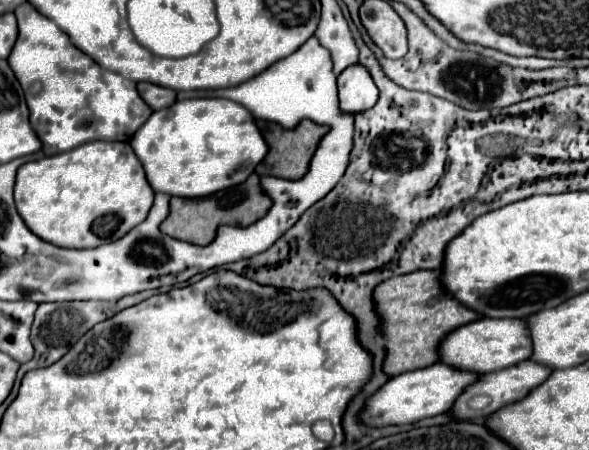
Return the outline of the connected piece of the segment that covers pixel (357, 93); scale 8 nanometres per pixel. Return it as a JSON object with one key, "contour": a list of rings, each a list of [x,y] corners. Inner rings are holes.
{"contour":[[[354,64],[338,76],[338,100],[344,114],[360,114],[378,100],[378,88],[364,66]]]}

